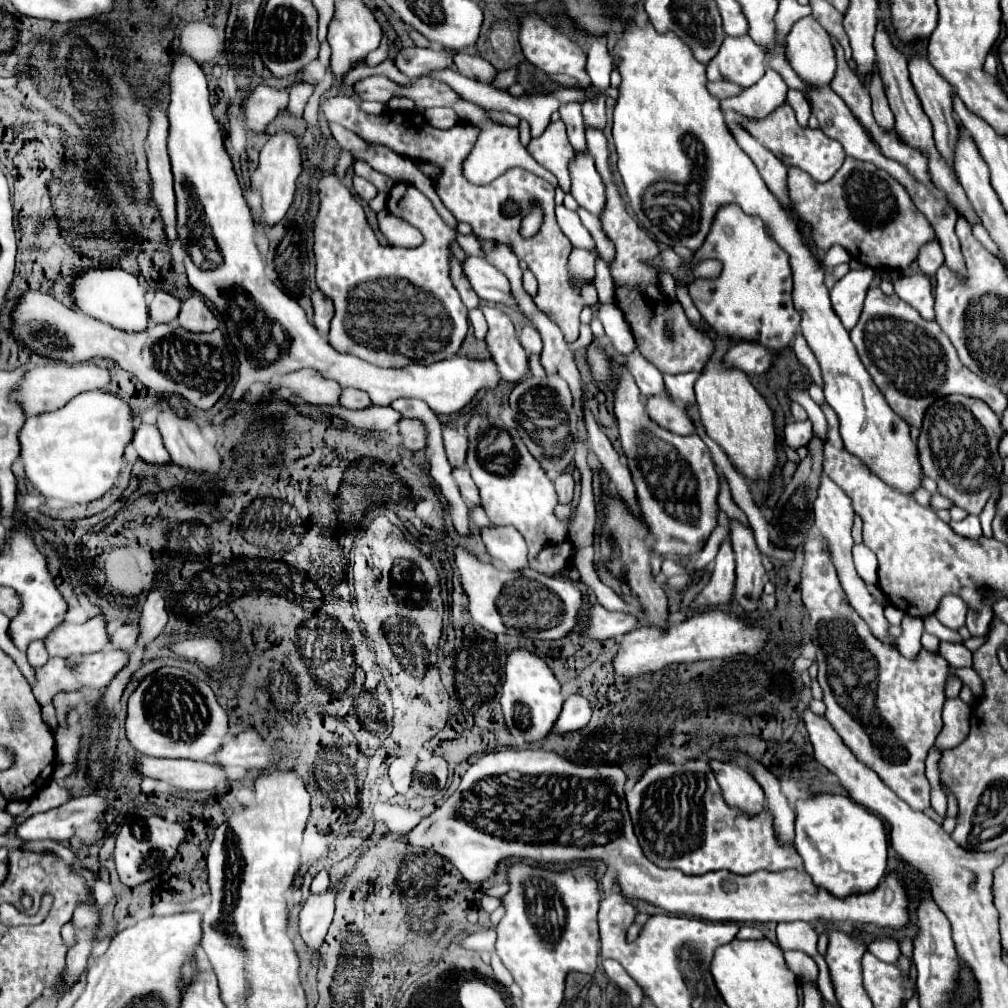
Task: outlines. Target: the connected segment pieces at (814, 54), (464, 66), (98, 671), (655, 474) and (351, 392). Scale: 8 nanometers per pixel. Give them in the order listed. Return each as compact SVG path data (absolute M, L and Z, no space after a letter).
M805 16L793 24L787 34L785 56L807 84L823 86L835 76L835 50L829 42L829 34L813 16Z
M459 50L453 56L453 66L463 76L479 80L479 82L485 82L485 84L489 84L489 80L495 76L495 68L487 60L483 60L479 54L465 52L465 50Z
M105 648L101 652L81 656L75 664L67 664L65 658L55 656L43 668L37 668L37 682L33 686L33 692L41 704L51 702L51 698L57 692L75 692L75 690L101 692L113 680L113 676L125 666L125 662L127 662L127 654L121 650L113 650L113 648Z
M625 364L617 366L611 392L615 396L615 416L621 430L623 452L633 474L639 510L655 540L653 550L657 554L697 554L717 524L719 480L709 448L697 434L679 436L655 426L655 422L647 418L643 396Z
M343 388L339 404L345 406L345 408L365 408L365 406L371 404L371 400L365 392L359 392L355 388Z

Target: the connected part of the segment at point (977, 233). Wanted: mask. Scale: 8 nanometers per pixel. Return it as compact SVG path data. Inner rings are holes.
M969 222L969 224L971 224L971 228L973 228L973 236L975 236L975 238L977 238L977 240L979 240L979 242L981 242L981 244L983 244L983 246L985 246L985 248L991 252L991 254L995 254L997 258L1005 263L1002 254L999 252L999 250L997 250L997 244L995 244L995 242L989 238L987 230L985 230L981 224L973 224L973 222Z

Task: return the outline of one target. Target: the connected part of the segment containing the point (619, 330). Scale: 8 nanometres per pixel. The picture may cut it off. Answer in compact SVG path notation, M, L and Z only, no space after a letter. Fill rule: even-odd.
M601 304L597 310L597 318L601 320L605 334L611 338L611 342L619 354L627 356L637 348L637 344L631 336L631 330L629 330L621 310L617 308L617 304Z

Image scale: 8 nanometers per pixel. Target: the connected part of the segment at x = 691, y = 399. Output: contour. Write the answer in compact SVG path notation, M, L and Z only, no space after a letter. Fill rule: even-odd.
M687 372L687 374L675 374L675 376L663 376L667 390L683 404L693 406L695 404L695 392L693 386L697 382L697 376L701 372Z

